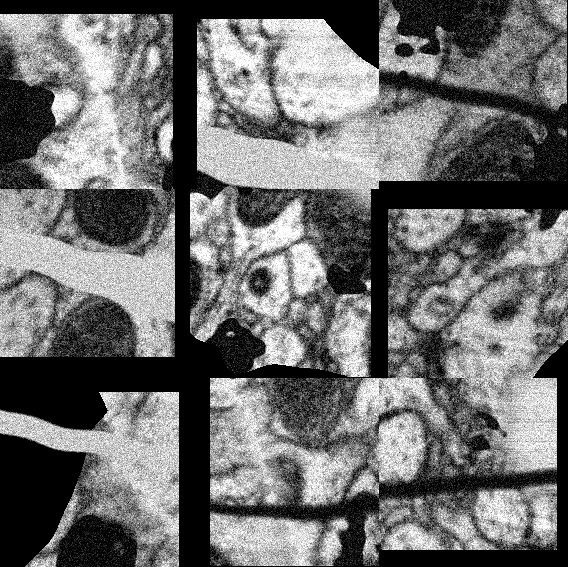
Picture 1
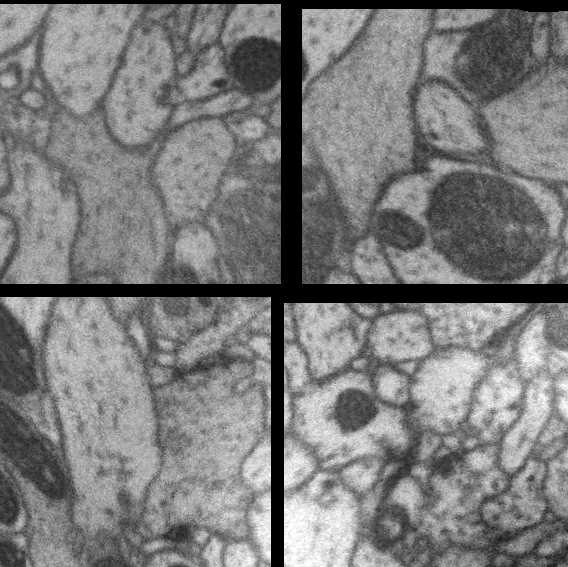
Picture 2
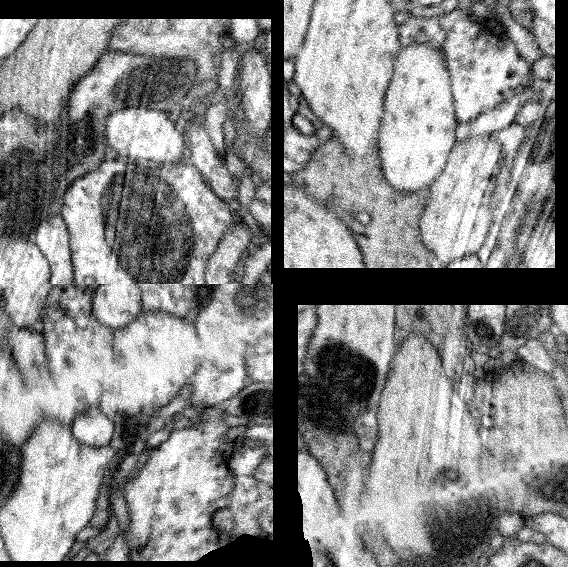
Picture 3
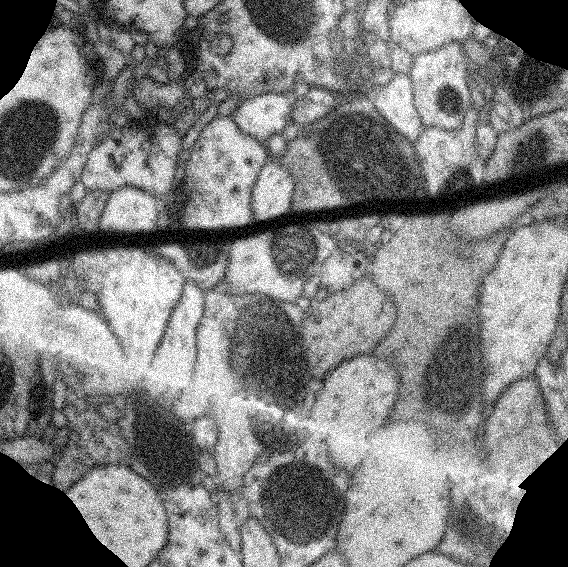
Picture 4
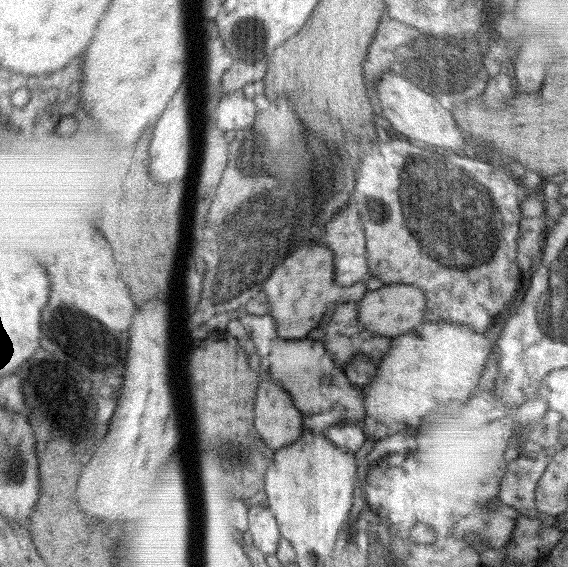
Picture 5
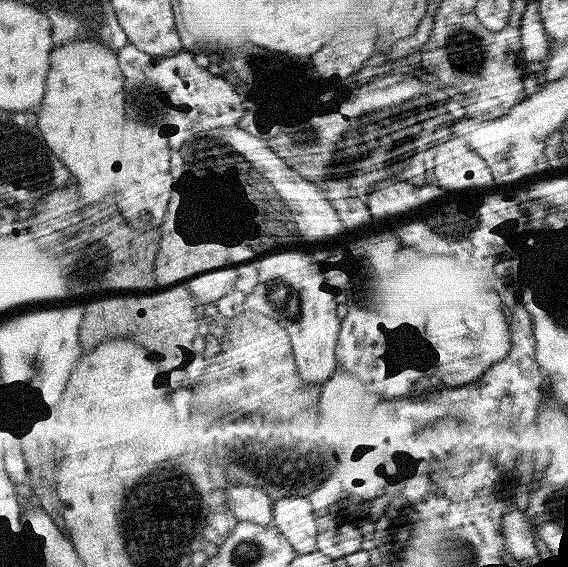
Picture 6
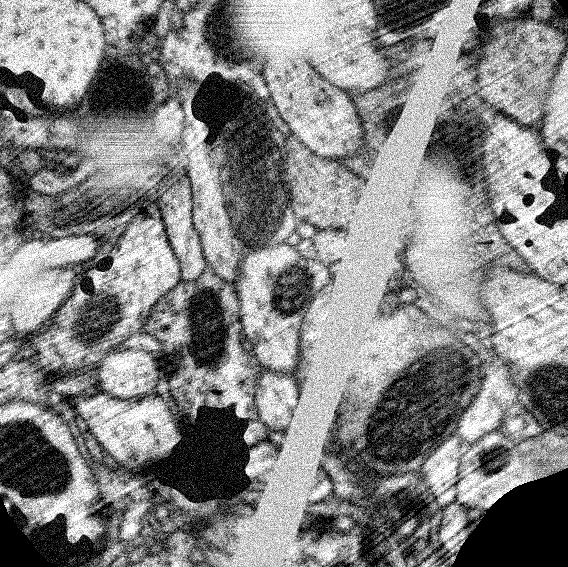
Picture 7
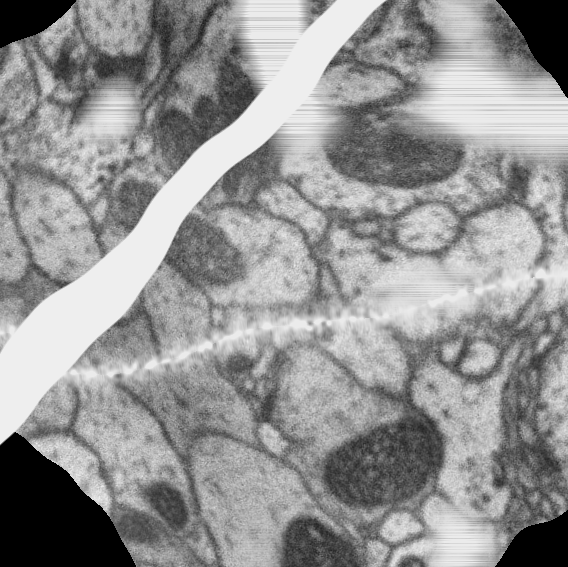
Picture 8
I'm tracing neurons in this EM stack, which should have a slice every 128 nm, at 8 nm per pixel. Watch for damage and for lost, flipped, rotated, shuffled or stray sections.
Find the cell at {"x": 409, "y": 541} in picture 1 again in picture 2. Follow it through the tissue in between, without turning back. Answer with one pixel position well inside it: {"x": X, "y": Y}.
{"x": 397, "y": 337}

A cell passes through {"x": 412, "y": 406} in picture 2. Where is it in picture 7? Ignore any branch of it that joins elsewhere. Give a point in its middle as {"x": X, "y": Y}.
{"x": 145, "y": 437}

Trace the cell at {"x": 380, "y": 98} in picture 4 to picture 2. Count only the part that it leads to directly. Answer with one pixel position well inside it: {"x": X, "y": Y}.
{"x": 240, "y": 560}

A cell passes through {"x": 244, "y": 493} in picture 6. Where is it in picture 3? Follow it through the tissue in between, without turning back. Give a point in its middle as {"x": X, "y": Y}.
{"x": 557, "y": 531}

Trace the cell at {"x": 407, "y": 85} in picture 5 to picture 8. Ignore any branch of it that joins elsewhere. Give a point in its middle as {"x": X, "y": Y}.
{"x": 348, "y": 84}

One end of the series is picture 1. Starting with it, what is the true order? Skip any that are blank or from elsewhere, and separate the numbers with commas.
1, 4, 7, 6, 8, 3, 5, 2

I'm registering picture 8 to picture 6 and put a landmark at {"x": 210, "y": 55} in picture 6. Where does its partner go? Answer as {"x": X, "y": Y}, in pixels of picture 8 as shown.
{"x": 80, "y": 87}

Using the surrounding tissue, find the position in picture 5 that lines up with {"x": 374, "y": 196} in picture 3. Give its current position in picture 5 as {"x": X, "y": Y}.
{"x": 125, "y": 209}

